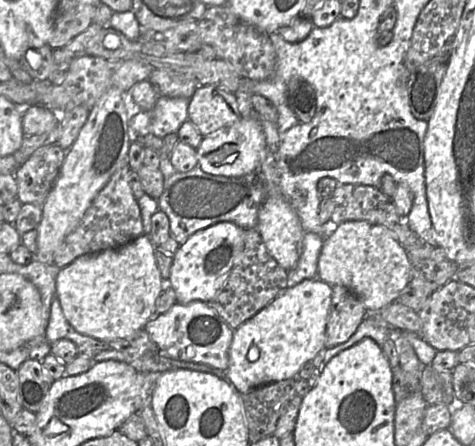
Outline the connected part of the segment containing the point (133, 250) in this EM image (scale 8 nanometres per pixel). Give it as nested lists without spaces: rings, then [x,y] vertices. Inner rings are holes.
[[[142,234],[121,247],[82,255],[59,269],[56,296],[69,324],[77,332],[107,343],[143,330],[156,315],[156,300],[163,291],[154,252],[149,236]]]

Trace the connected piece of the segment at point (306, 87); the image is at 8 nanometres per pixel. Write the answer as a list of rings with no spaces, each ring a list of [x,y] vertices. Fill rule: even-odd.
[[[292,78],[287,87],[287,102],[299,122],[309,123],[316,112],[313,88],[301,78]]]

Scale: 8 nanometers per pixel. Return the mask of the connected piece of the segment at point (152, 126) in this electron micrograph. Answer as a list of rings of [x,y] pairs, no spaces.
[[[159,96],[151,110],[142,110],[129,120],[130,142],[148,134],[163,139],[167,134],[177,133],[188,120],[188,105],[188,98]]]

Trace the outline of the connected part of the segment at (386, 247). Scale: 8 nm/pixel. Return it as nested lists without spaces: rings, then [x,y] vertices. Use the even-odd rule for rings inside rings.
[[[346,221],[339,224],[334,232],[324,237],[318,259],[317,278],[330,284],[350,290],[369,312],[378,312],[392,304],[410,282],[410,263],[407,251],[386,228],[367,221]]]

